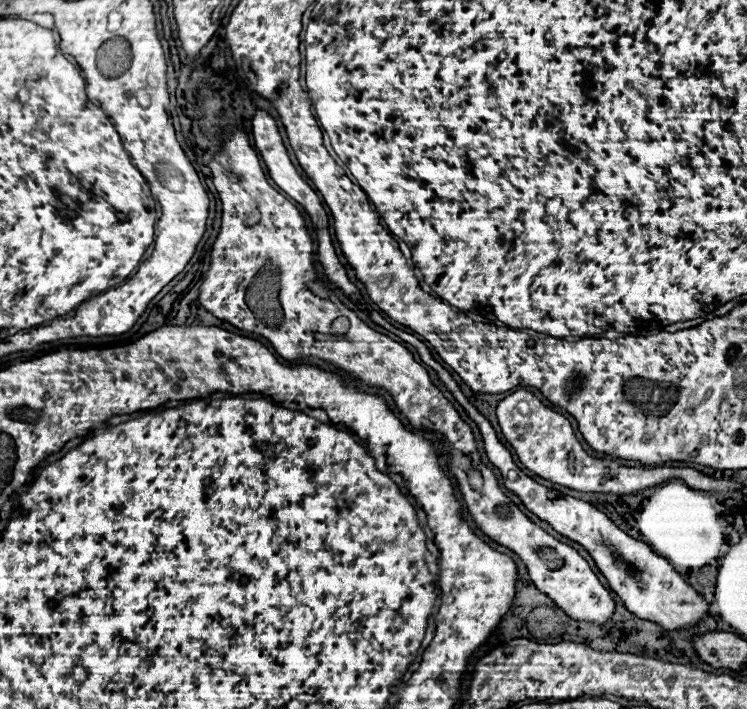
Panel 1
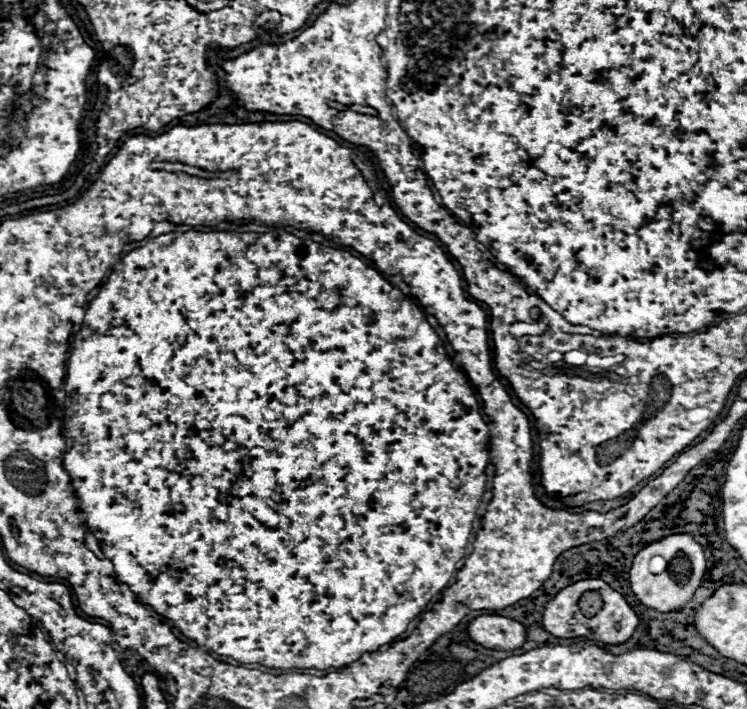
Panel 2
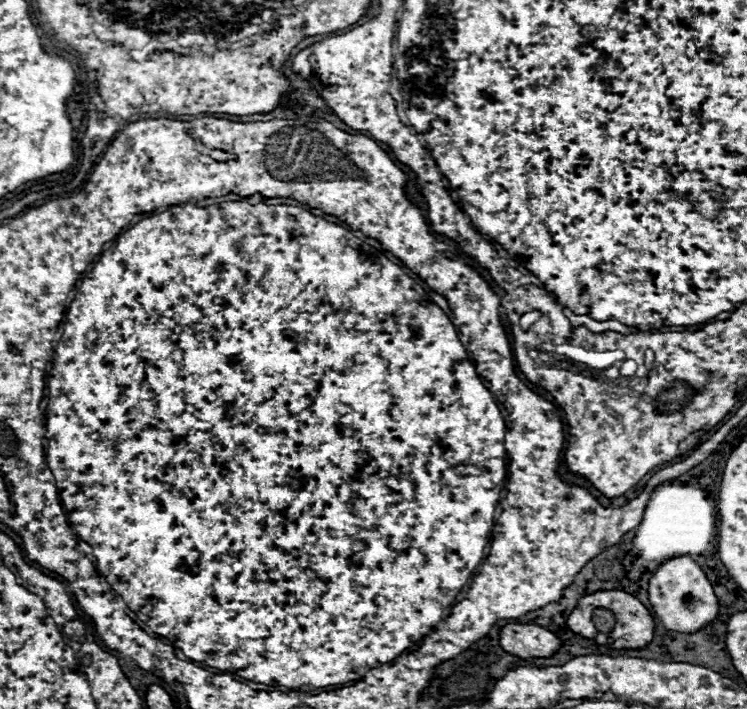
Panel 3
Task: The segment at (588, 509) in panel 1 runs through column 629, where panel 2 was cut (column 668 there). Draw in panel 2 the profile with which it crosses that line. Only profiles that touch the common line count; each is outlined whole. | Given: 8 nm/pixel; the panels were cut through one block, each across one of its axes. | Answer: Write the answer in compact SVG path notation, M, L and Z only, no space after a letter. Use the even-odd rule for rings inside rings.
M670 534L670 536L664 536L652 544L648 544L646 548L642 548L634 560L632 560L632 566L630 566L630 588L632 592L636 594L636 598L650 606L650 608L656 608L660 612L668 612L668 610L674 610L674 608L680 608L684 606L692 594L696 592L696 588L700 586L702 582L702 576L706 572L706 558L704 558L704 550L702 546L694 540L692 534ZM654 556L662 556L668 566L664 572L660 574L652 574L650 572L650 560Z

